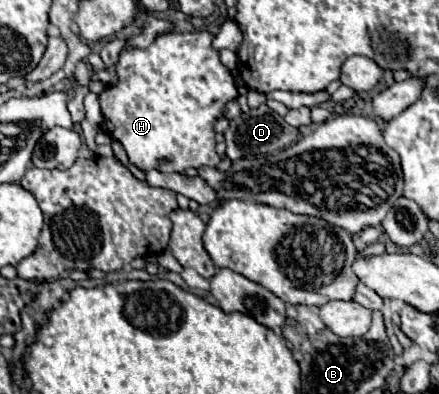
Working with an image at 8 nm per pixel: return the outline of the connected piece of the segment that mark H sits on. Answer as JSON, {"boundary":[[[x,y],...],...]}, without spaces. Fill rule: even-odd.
{"boundary":[[[175,32],[157,36],[149,48],[143,50],[123,50],[117,62],[119,82],[109,84],[103,94],[99,94],[103,110],[103,128],[113,138],[119,140],[129,160],[141,170],[161,170],[161,172],[183,172],[185,168],[217,166],[219,154],[215,152],[213,122],[223,116],[225,104],[235,100],[237,88],[229,70],[221,64],[219,52],[211,46],[213,34],[209,32]]]}

